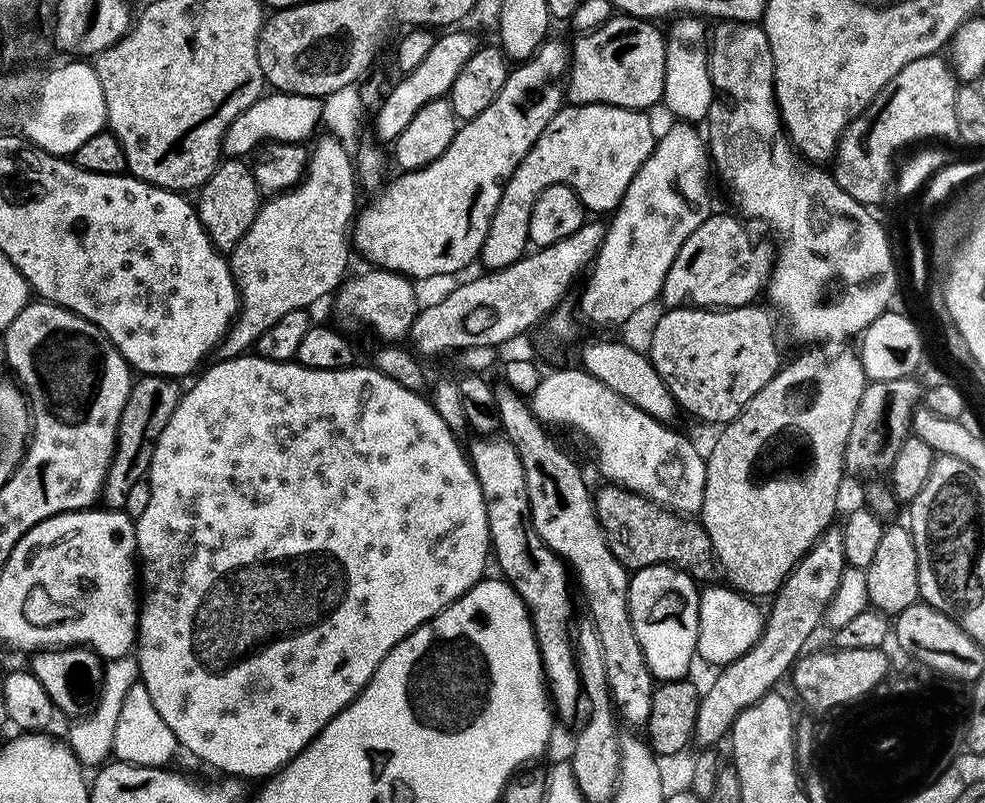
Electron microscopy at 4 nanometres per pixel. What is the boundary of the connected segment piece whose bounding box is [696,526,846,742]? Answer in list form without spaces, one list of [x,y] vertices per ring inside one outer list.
[[[829,526],[814,542],[814,546],[784,580],[780,591],[771,601],[772,609],[767,609],[764,632],[758,642],[746,654],[742,654],[733,664],[725,664],[719,669],[716,681],[700,697],[700,709],[696,719],[699,735],[709,736],[719,741],[731,729],[736,715],[743,708],[756,704],[763,696],[777,687],[780,679],[789,675],[790,669],[805,651],[804,643],[812,636],[826,616],[826,609],[832,595],[838,590],[846,565],[844,562],[844,529]]]

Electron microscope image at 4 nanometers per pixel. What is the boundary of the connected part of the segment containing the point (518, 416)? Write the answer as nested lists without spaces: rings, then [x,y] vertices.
[[[500,386],[496,388],[496,401],[503,435],[513,444],[525,470],[534,530],[538,530],[538,538],[546,542],[549,550],[555,552],[580,575],[580,584],[588,599],[588,612],[592,615],[590,624],[596,629],[596,637],[602,646],[608,691],[613,705],[618,709],[619,715],[624,715],[630,723],[647,725],[654,679],[652,680],[652,672],[648,669],[648,660],[644,657],[645,645],[637,638],[632,615],[628,613],[630,572],[611,553],[596,514],[593,489],[588,489],[571,454],[563,452],[548,437],[549,429],[537,420],[525,397],[513,388]]]

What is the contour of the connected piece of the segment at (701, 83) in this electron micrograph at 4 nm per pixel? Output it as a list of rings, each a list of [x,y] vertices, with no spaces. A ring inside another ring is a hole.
[[[682,16],[671,21],[672,29],[667,29],[666,39],[668,41],[668,50],[666,52],[666,82],[664,83],[664,98],[662,101],[663,107],[668,107],[668,112],[680,122],[704,122],[707,121],[708,111],[714,99],[714,89],[712,86],[712,79],[710,78],[710,70],[708,69],[708,53],[710,51],[710,32],[709,29],[704,29],[705,21],[695,16]]]

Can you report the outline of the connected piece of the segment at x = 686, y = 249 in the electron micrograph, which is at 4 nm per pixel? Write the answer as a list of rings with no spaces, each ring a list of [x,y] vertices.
[[[709,215],[707,220],[682,242],[674,262],[664,279],[660,291],[663,307],[669,308],[711,308],[713,310],[727,310],[729,308],[743,308],[751,305],[756,295],[765,291],[768,277],[774,267],[774,244],[768,240],[759,240],[739,215],[716,216]]]

